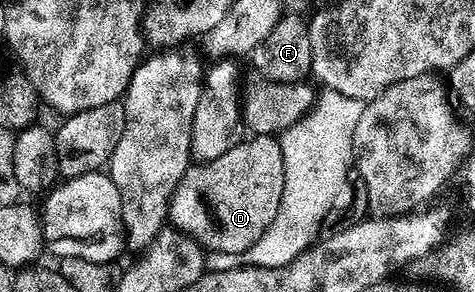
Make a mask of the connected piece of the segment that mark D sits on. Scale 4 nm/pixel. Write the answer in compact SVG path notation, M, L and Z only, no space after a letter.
M253 136L242 142L235 142L227 154L204 162L190 163L189 169L179 178L173 196L169 199L167 220L183 235L196 240L209 252L239 254L246 252L271 226L278 213L279 202L283 196L283 158L281 144L277 136Z

